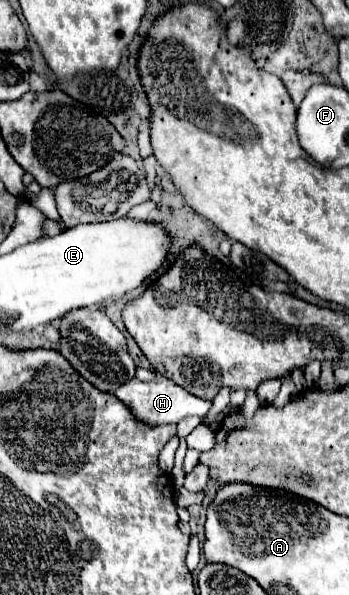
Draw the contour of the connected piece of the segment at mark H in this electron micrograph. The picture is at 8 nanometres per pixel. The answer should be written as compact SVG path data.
M158 378L156 382L140 382L140 380L130 380L124 386L120 386L116 390L116 398L128 406L130 412L134 412L134 418L138 418L140 422L148 424L148 426L162 426L162 424L178 424L182 418L188 416L198 416L198 418L206 418L212 400L204 400L198 398L194 394L190 394L188 390L184 390L182 386L166 380L166 378Z

